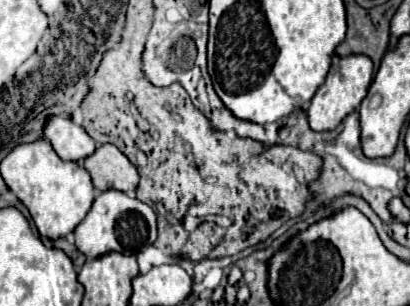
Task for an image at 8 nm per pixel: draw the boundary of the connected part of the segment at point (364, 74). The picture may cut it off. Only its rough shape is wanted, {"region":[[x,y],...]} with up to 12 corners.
{"region":[[363,56],[339,58],[307,108],[309,128],[335,130],[373,78]]}

